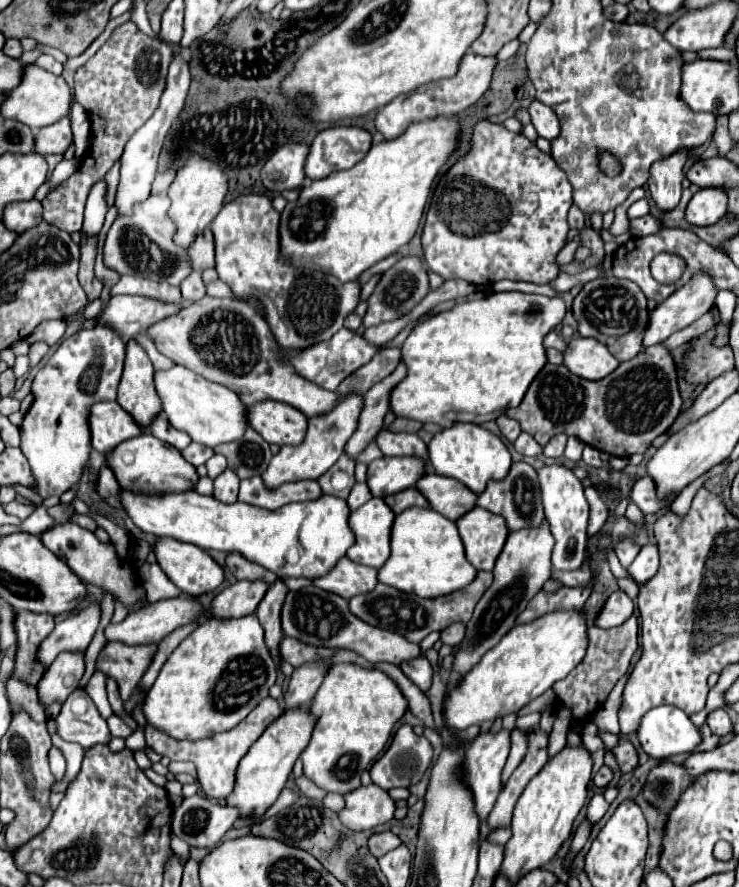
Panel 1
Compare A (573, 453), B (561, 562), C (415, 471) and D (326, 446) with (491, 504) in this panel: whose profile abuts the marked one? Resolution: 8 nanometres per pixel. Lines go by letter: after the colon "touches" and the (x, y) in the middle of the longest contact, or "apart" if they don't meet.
A: apart
B: touches (540, 494)
C: apart
D: apart

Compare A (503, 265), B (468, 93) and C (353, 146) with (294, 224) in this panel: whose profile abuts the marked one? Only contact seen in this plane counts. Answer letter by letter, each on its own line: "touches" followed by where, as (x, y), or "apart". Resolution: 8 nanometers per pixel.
A: touches (434, 185)
B: touches (420, 119)
C: touches (342, 169)

